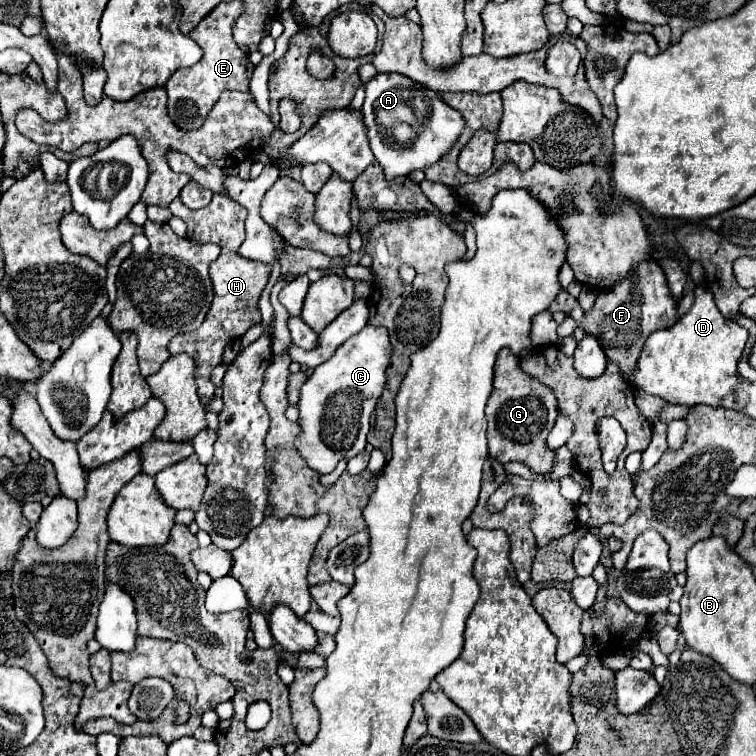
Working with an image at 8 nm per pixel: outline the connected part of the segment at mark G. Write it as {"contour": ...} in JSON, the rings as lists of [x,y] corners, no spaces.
{"contour":[[[501,349],[497,355],[493,393],[487,401],[485,415],[489,421],[489,455],[493,459],[501,463],[523,461],[537,475],[549,475],[553,471],[555,451],[547,447],[547,435],[557,417],[557,399],[547,385],[521,369],[519,359],[509,349]]]}

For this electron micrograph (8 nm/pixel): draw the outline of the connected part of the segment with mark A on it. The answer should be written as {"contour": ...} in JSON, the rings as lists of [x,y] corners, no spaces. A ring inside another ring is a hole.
{"contour":[[[379,73],[365,83],[365,89],[367,97],[361,107],[363,121],[369,129],[371,151],[389,181],[439,163],[465,129],[463,115],[457,109],[451,109],[435,91],[399,73]]]}

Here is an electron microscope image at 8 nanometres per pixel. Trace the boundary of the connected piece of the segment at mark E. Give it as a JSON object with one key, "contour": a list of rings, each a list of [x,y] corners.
{"contour":[[[225,1],[215,7],[193,31],[191,39],[203,49],[203,57],[199,63],[195,63],[189,69],[177,69],[171,79],[167,81],[165,89],[169,95],[167,107],[169,115],[179,129],[197,129],[205,121],[207,113],[219,99],[219,95],[227,89],[237,91],[249,91],[249,79],[253,73],[253,63],[249,61],[247,53],[243,53],[237,43],[233,41],[231,27],[235,23],[235,17],[243,13],[243,1]]]}

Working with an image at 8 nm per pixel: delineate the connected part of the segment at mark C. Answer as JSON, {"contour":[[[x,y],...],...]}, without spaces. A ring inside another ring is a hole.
{"contour":[[[365,325],[363,331],[347,339],[331,359],[315,367],[315,371],[309,375],[309,379],[301,387],[301,401],[299,401],[299,425],[301,435],[295,439],[295,445],[307,465],[319,473],[331,473],[335,465],[341,459],[351,459],[357,453],[365,449],[365,439],[369,433],[369,417],[377,405],[377,399],[383,393],[383,387],[387,383],[387,367],[391,365],[391,343],[385,327],[373,327]]]}

